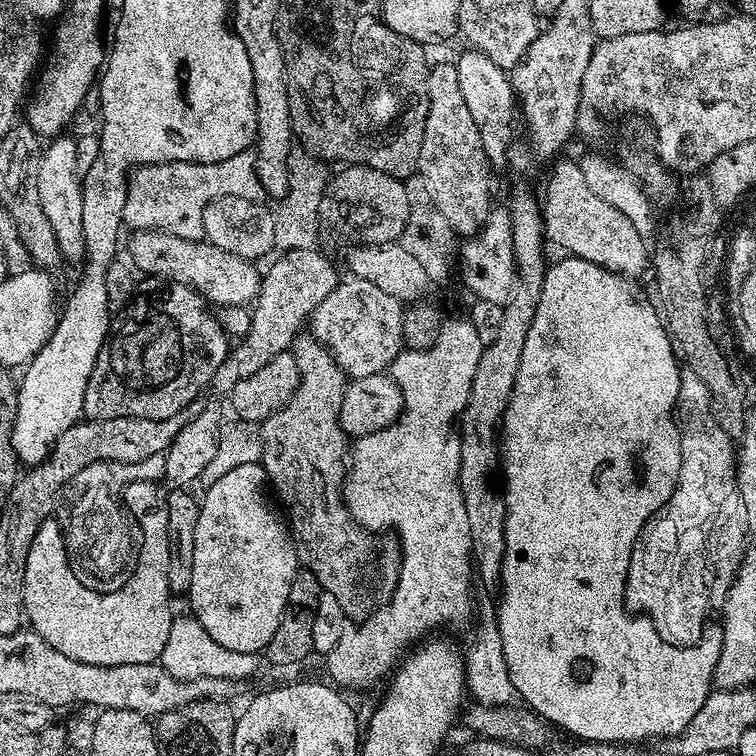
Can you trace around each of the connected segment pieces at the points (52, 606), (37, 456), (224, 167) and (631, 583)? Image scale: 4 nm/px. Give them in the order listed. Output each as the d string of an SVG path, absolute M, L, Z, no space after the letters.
M158 490L158 510L152 510L146 518L146 510L142 506L142 523L145 527L145 545L142 557L142 574L129 587L123 587L113 593L95 593L87 591L72 573L72 567L66 554L63 532L54 526L51 519L44 520L34 534L34 542L30 546L30 554L26 558L26 582L24 583L24 615L31 631L36 632L54 646L54 650L62 650L62 654L74 658L78 662L90 662L94 666L122 666L123 664L150 664L159 661L162 650L166 646L166 638L170 635L170 626L174 619L168 583L166 582L167 555L161 554L168 547L168 508L162 508L160 495L165 491Z
M92 242L85 243L84 252L80 284L61 309L49 340L23 369L24 376L21 375L17 385L18 406L11 444L17 459L26 466L41 464L64 430L83 417L86 386L111 328L108 292L97 281L96 284L92 281L96 272L96 248Z
M255 151L234 154L234 158L226 158L226 162L217 164L191 164L171 160L165 164L139 165L128 178L122 220L132 230L155 228L158 232L169 232L178 238L203 240L202 214L206 206L227 196L259 201L265 199L266 193L256 169Z
M684 370L680 373L678 398L674 409L680 430L680 469L676 489L671 498L647 520L636 536L628 577L624 583L624 602L629 609L643 614L658 630L661 640L677 648L691 648L701 643L704 623L712 611L728 599L730 586L736 580L736 571L744 561L748 544L746 502L742 502L736 481L738 448L718 426L712 413L710 392L698 374Z

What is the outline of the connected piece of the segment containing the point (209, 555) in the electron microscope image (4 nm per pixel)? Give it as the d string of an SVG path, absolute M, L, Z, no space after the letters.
M263 463L231 465L226 470L226 474L222 474L218 479L213 480L203 491L204 496L202 495L200 500L198 526L194 526L194 571L190 577L190 586L186 593L188 604L192 607L189 608L191 615L195 616L197 622L204 627L206 634L210 634L210 638L214 638L214 642L226 646L226 650L263 653L264 647L270 642L270 638L274 638L274 630L278 630L278 622L282 618L290 598L290 582L294 582L294 574L301 567L300 560L296 556L296 543L292 540L290 525L270 495L268 475L264 473Z

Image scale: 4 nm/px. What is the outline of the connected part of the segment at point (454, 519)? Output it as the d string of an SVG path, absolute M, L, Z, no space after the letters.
M445 319L434 346L426 350L405 347L399 352L392 363L390 375L404 396L404 411L400 419L390 426L359 437L351 449L342 489L342 499L348 513L356 523L369 530L396 528L400 544L396 587L391 589L390 599L364 618L369 620L362 621L357 628L356 625L349 626L338 646L326 654L331 683L341 689L368 688L375 680L383 681L397 667L409 646L432 634L427 632L435 628L456 628L472 616L472 584L468 581L468 575L473 575L474 565L470 521L460 489L460 433L457 420L468 404L474 370L478 370L478 358L482 358L482 347L468 348L468 336L470 340L467 319Z

